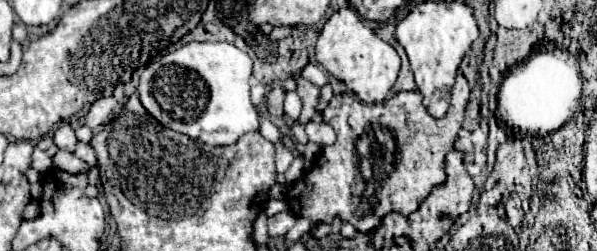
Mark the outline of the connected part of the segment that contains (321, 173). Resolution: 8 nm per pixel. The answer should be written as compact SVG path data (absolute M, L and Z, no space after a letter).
M458 73L448 97L452 103L448 113L442 119L434 119L422 107L418 91L396 93L378 105L364 105L346 93L334 95L322 117L336 131L336 141L322 147L312 167L288 187L286 201L290 211L310 219L312 227L340 217L360 233L378 229L384 215L392 211L404 217L414 213L432 187L446 181L444 157L454 149L470 97L470 85L462 73Z

